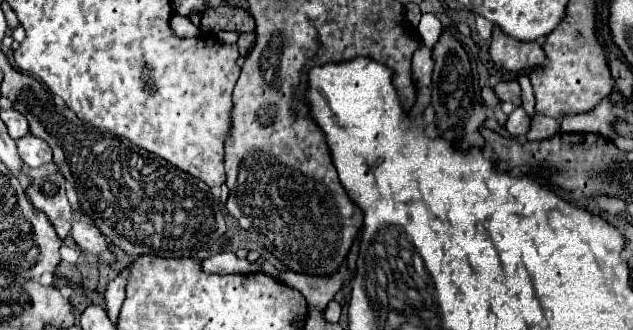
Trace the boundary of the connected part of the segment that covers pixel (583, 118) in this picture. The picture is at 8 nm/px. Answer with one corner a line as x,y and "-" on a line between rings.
612,101
600,103
588,113
582,115
572,115
562,119
562,131
564,133
598,133
604,139
614,139
616,133
612,129
612,123
616,117
612,115

